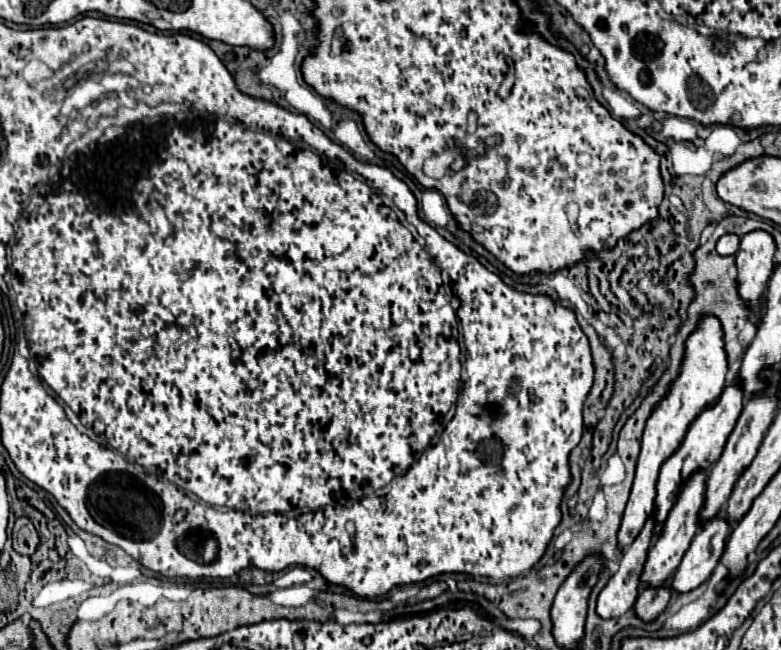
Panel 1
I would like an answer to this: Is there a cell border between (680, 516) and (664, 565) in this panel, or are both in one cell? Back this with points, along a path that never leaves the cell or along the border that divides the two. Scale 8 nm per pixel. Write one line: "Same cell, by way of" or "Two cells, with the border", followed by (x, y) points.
Same cell, by way of (668, 543), (657, 566)

